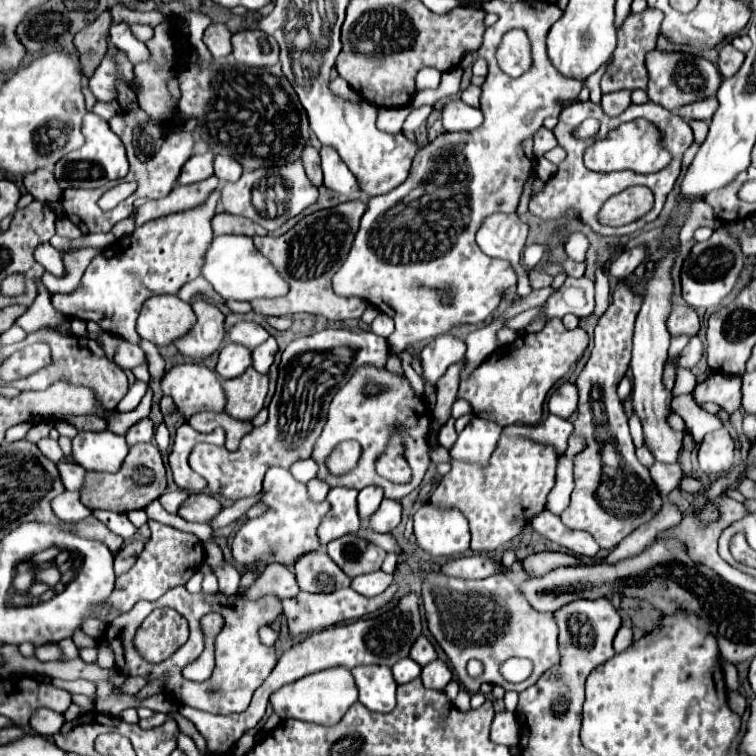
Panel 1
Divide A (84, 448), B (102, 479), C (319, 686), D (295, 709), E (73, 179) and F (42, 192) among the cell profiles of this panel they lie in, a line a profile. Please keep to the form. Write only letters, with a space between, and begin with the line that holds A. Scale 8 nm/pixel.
A
B
C D
E
F

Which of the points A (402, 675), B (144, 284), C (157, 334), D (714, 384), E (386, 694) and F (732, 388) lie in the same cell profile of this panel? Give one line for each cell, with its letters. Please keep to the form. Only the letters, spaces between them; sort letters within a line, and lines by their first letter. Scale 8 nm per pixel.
A
B
C
D F
E

